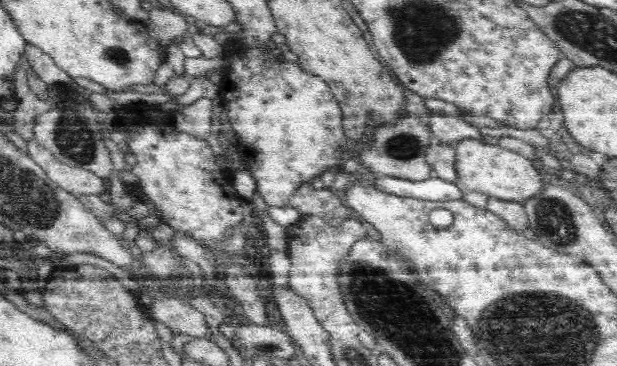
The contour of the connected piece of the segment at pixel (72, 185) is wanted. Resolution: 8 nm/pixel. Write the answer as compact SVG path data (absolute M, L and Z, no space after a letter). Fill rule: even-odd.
M34 139L27 140L27 153L34 159L48 176L60 189L66 190L69 194L80 190L83 195L93 194L99 196L104 190L101 179L85 170L84 167L71 167L61 163L49 150L42 147Z

